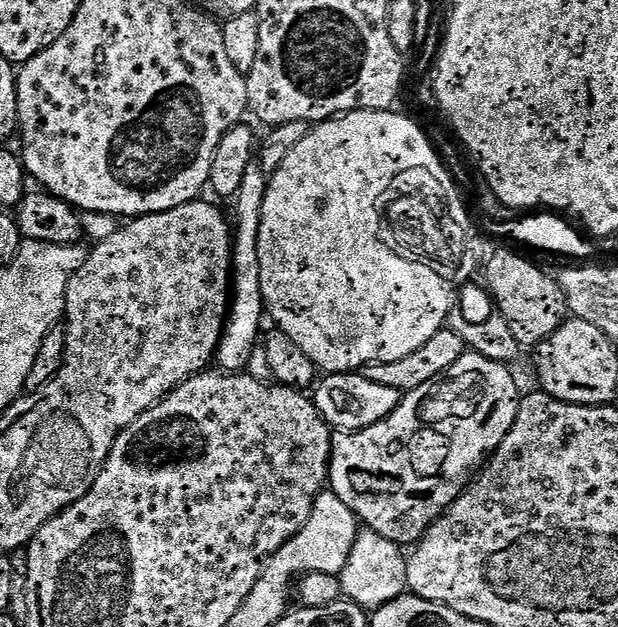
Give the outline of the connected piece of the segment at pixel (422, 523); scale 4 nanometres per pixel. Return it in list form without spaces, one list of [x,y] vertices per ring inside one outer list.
[[[465,354],[462,358],[458,358],[458,362],[454,362],[454,366],[450,366],[450,370],[446,370],[438,378],[426,382],[426,386],[418,386],[418,390],[403,393],[400,405],[382,422],[364,428],[360,432],[337,431],[332,437],[332,453],[328,463],[330,491],[338,494],[338,498],[342,498],[342,502],[346,502],[346,506],[350,506],[350,510],[356,515],[357,520],[367,525],[371,531],[377,532],[382,538],[390,539],[399,546],[415,545],[424,537],[424,533],[432,525],[432,521],[437,520],[463,494],[473,477],[481,471],[482,465],[488,457],[496,451],[502,438],[506,438],[510,426],[514,426],[514,418],[520,409],[522,392],[516,389],[516,380],[512,377],[512,370],[511,367],[494,362],[485,356]]]

